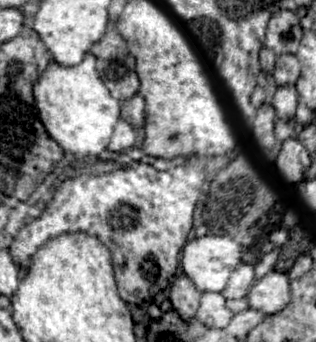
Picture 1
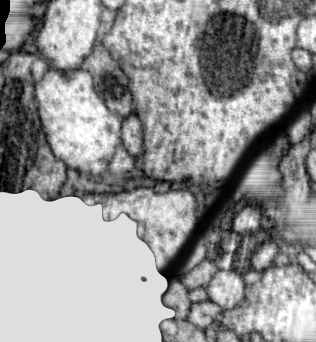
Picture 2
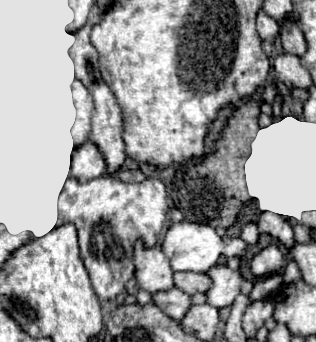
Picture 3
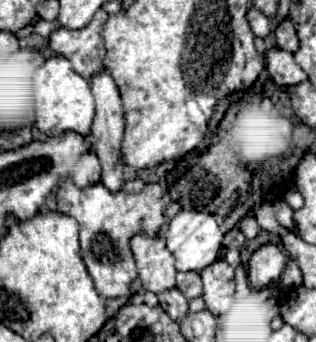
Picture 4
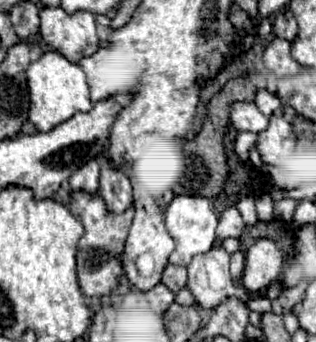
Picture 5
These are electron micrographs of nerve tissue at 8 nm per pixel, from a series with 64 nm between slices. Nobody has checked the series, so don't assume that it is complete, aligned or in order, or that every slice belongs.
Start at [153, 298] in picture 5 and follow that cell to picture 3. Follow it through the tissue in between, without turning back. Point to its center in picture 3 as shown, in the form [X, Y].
[176, 303]

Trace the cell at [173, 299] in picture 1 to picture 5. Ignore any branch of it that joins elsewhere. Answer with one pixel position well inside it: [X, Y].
[148, 251]

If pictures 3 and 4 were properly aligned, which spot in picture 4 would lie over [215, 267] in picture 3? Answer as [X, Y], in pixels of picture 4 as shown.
[216, 269]

